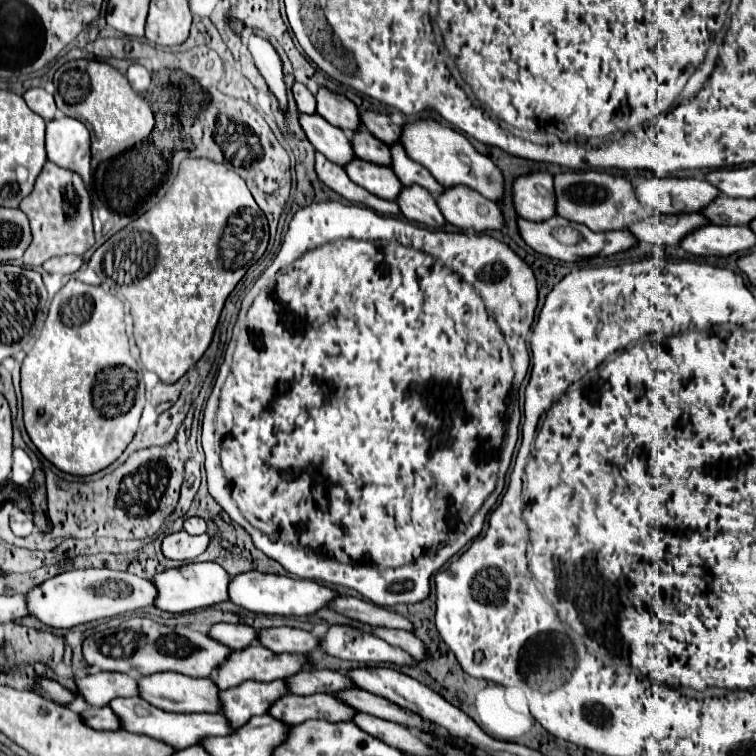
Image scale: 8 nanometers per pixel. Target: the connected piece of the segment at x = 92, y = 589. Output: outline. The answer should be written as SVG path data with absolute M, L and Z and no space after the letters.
M85 568L61 572L43 584L37 584L25 594L27 610L51 628L73 628L77 624L111 618L117 614L133 612L137 608L151 606L155 600L155 586L129 572L109 568Z

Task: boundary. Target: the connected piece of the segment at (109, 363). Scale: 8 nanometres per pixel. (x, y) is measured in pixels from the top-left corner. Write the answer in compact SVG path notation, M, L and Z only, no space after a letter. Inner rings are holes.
M69 280L53 298L45 326L39 334L39 338L35 340L31 352L25 356L23 366L21 366L21 394L23 394L23 422L25 422L25 430L31 438L31 442L37 446L37 450L51 462L55 464L59 470L73 474L73 476L87 476L87 474L95 474L103 468L107 468L109 464L113 464L123 450L127 448L127 444L131 442L131 438L137 432L139 426L139 416L145 404L145 384L143 384L143 372L137 370L137 362L133 360L131 352L129 352L129 340L127 340L127 332L125 332L125 320L123 320L123 302L117 300L115 296L111 296L109 292L105 292L101 286L89 286L83 284L79 280Z

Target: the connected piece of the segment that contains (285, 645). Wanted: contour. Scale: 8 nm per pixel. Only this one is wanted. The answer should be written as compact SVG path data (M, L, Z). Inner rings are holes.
M263 628L257 636L259 644L271 652L289 652L289 654L307 654L317 648L317 638L311 632L297 628Z

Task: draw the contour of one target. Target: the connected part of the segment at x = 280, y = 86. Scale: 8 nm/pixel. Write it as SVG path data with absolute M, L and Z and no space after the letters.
M253 34L247 38L247 48L249 48L261 76L267 80L269 90L281 102L281 110L285 110L287 98L285 98L285 84L283 84L283 70L281 70L279 54L275 52L275 48L267 40L253 36Z

